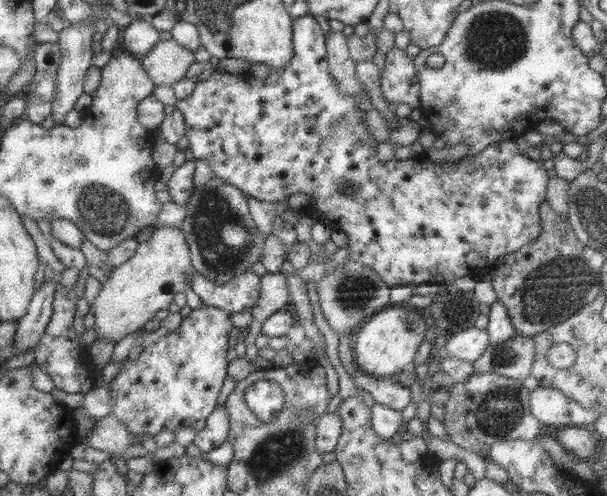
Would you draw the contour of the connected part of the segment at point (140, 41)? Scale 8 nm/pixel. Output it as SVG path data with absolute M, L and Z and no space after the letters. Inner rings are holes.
M135 17L124 31L124 49L135 57L144 57L153 51L161 41L161 31L157 31L150 22Z

